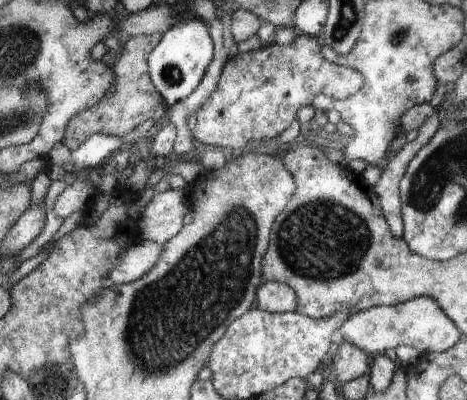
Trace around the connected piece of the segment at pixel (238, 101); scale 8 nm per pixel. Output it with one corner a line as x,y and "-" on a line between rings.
297,31
291,44
273,42
256,51
229,56
215,90
196,112
193,138
240,153
253,140
278,137
296,119
297,111
311,105
317,95
344,99
359,92
364,78
355,69
330,63
322,51
316,37

